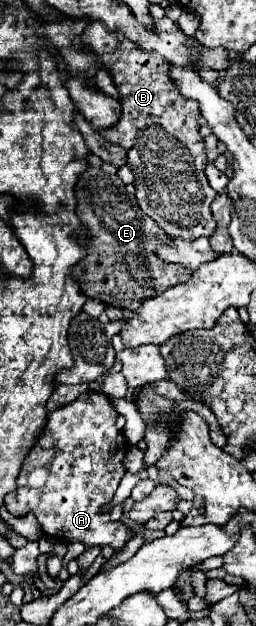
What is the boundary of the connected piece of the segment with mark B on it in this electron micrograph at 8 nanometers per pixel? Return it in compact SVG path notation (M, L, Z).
M92 21L86 25L82 41L104 61L122 95L120 121L108 131L100 131L100 135L126 149L128 167L136 175L134 185L140 209L172 237L210 237L216 231L216 221L210 211L216 191L204 175L208 159L198 125L198 103L184 99L176 91L164 59L154 53L144 53L136 43L126 41L120 31L108 31L104 23Z

